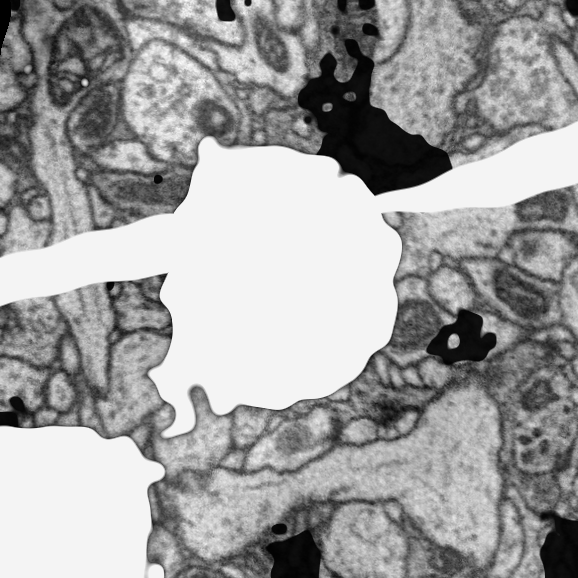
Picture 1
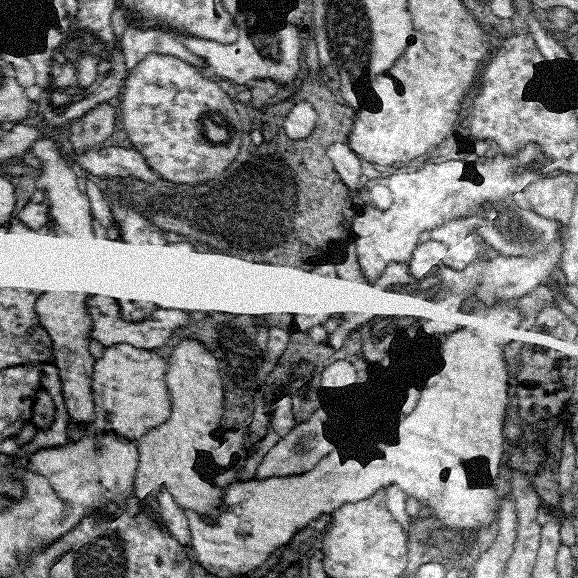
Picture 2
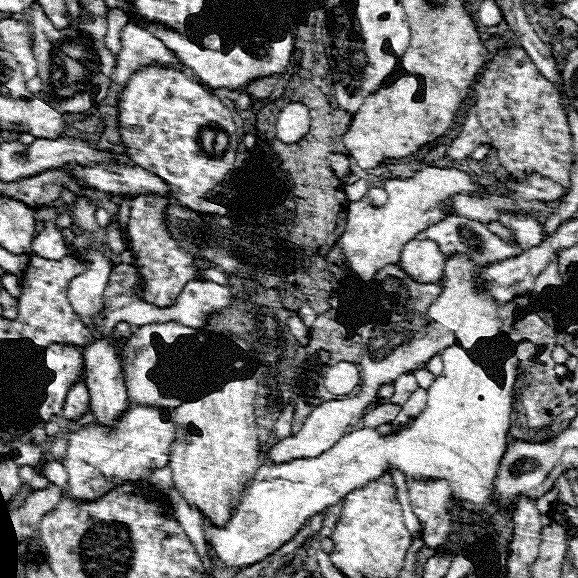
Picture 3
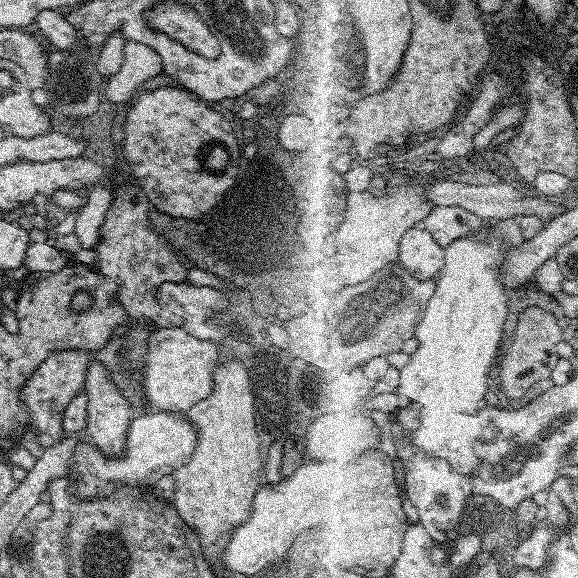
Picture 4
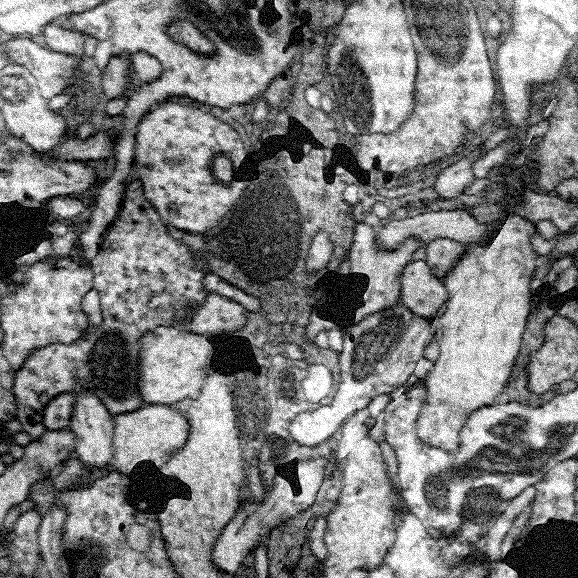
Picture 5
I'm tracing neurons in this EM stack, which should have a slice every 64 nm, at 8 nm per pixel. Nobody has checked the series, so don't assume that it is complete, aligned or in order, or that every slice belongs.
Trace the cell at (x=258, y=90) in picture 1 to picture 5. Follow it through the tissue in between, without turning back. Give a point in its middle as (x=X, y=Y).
(x=279, y=88)

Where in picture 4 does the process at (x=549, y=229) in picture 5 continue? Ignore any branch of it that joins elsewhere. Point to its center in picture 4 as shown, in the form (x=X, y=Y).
(x=530, y=226)

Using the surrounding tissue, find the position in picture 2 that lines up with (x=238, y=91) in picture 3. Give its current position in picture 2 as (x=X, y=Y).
(x=245, y=83)

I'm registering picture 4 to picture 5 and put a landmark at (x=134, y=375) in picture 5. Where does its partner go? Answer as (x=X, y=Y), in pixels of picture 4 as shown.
(x=154, y=377)

